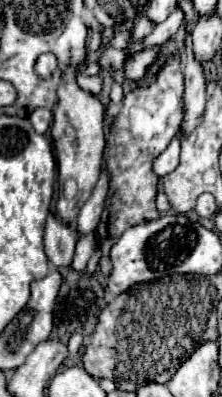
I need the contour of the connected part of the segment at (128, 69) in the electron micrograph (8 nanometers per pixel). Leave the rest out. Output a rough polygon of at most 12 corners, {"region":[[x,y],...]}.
{"region":[[145,49],[125,63],[125,75],[143,79],[155,59],[155,49]]}

